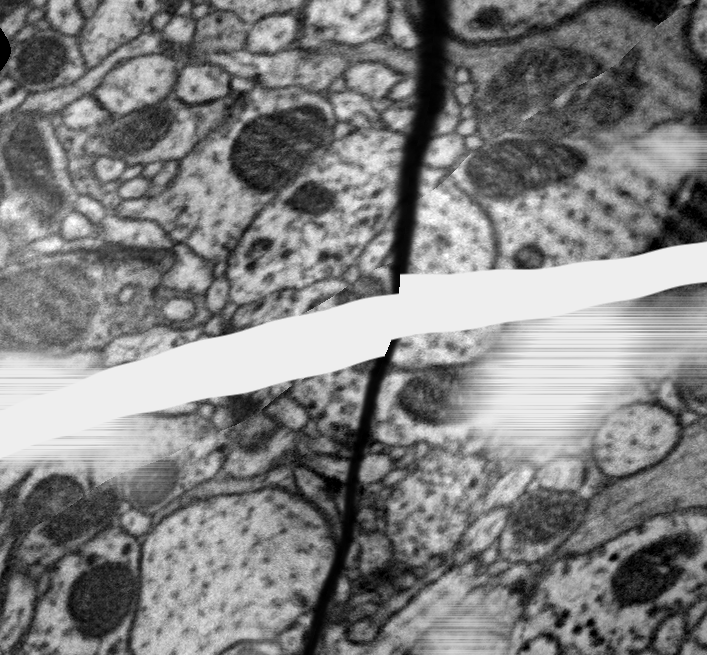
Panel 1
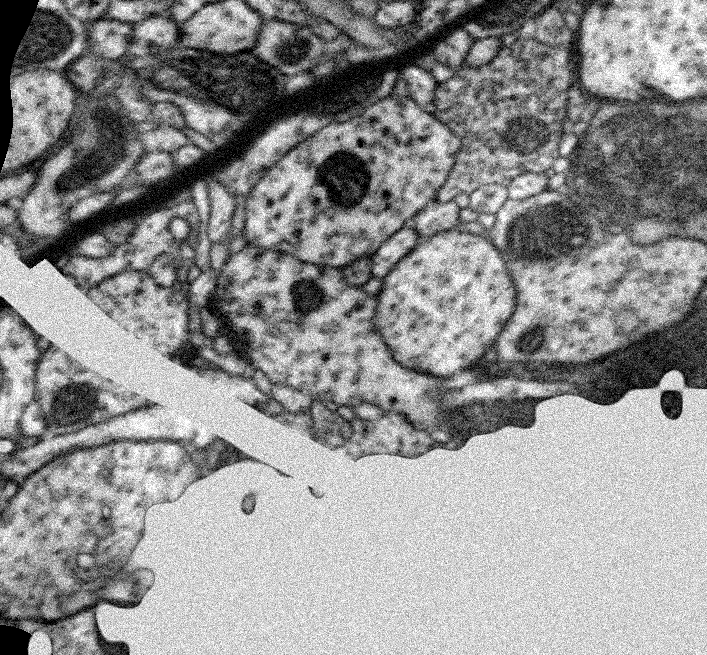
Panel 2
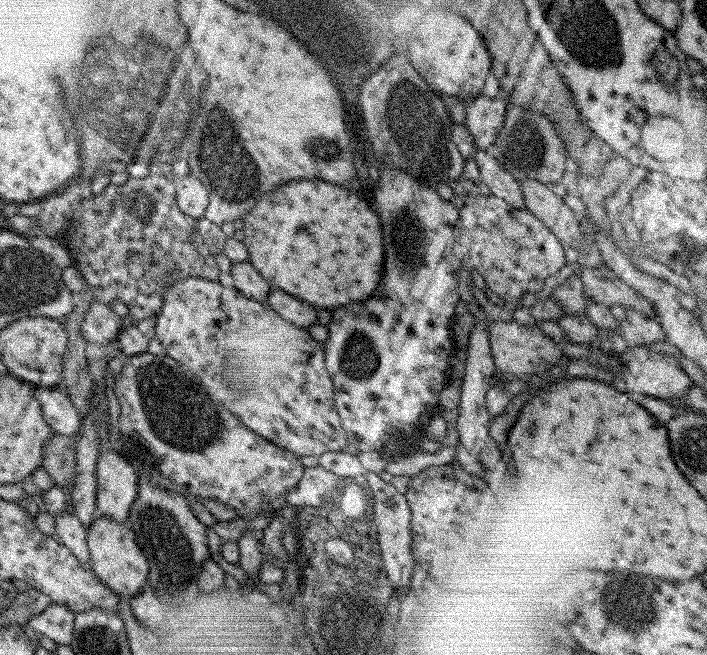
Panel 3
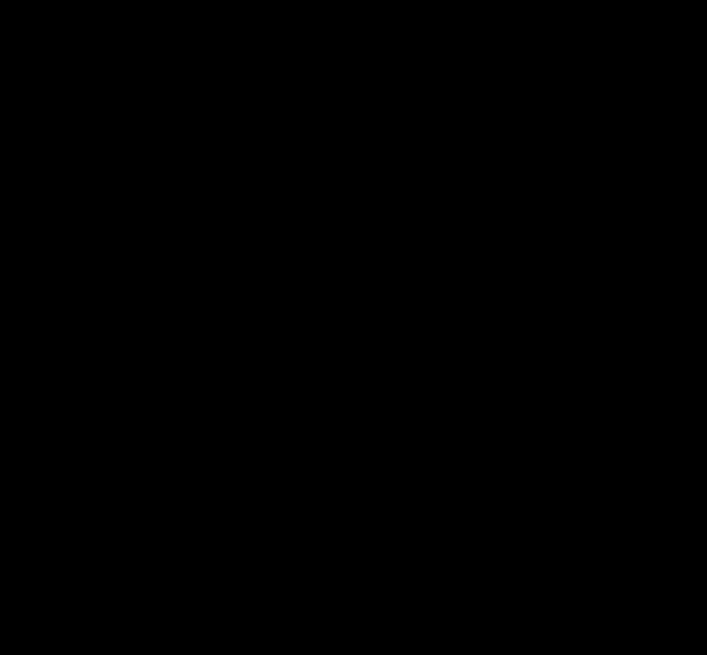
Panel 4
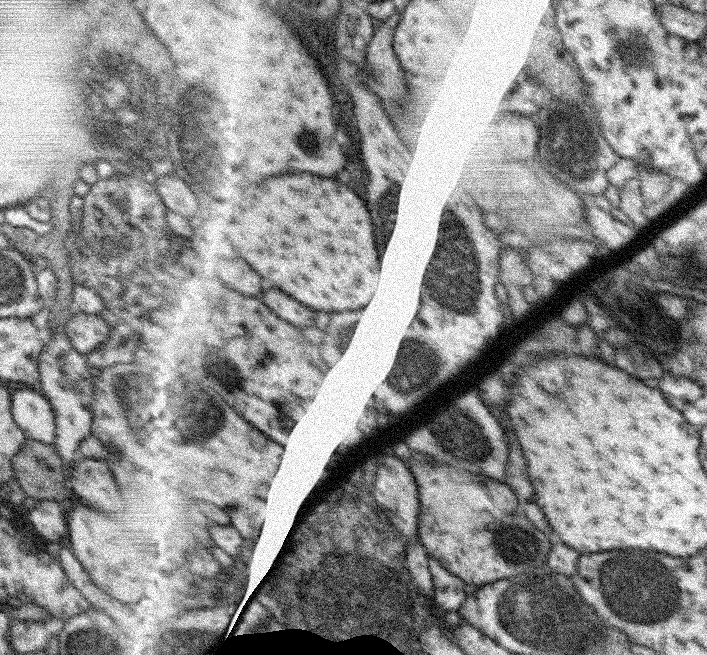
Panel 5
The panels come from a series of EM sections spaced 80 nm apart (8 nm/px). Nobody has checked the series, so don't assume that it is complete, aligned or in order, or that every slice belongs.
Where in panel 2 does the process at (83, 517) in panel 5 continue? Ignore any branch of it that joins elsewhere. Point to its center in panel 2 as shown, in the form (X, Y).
(225, 27)

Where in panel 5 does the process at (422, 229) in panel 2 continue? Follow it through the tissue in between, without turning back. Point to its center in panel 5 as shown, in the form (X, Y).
(235, 273)

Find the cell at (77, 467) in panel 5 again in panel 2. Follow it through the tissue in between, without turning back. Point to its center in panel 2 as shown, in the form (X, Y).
(291, 48)

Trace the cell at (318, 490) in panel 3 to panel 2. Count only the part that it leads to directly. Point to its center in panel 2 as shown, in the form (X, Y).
(222, 205)

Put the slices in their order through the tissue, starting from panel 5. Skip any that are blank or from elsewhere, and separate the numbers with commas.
5, 1, 3, 2

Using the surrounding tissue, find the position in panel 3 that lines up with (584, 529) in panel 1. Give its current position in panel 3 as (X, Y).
(539, 95)

